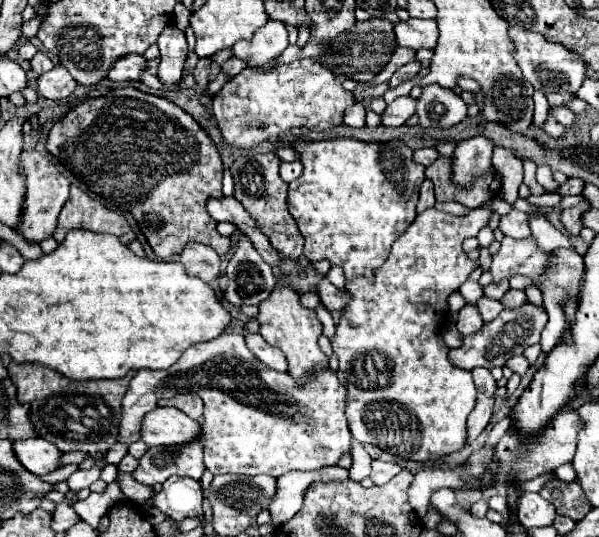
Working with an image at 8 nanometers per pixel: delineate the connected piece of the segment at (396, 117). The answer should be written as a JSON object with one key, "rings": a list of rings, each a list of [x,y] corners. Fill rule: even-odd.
{"rings":[[[401,96],[397,100],[393,100],[387,110],[381,114],[381,124],[383,126],[403,126],[407,122],[407,118],[411,118],[415,114],[415,100],[411,96]]]}

